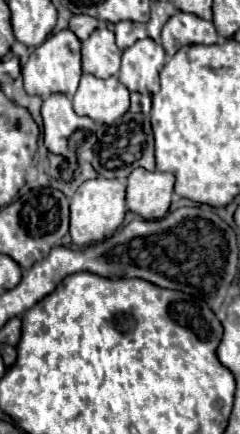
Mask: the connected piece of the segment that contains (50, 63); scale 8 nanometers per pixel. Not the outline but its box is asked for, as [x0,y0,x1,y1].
[23,30,81,98]

